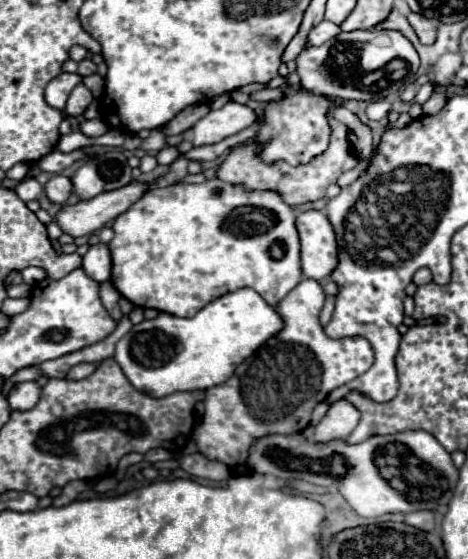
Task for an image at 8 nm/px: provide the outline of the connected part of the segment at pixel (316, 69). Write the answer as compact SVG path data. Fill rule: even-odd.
M357 29L339 33L319 47L309 47L297 57L301 87L335 99L381 101L397 95L417 79L419 53L413 43L399 31L391 29Z

